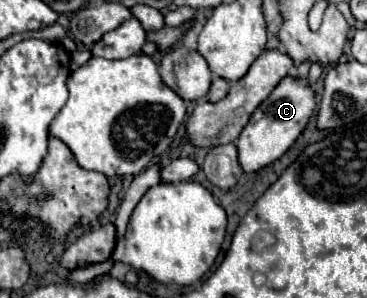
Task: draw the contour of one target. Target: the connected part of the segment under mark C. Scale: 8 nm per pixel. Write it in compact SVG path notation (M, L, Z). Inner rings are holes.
M284 77L276 89L268 95L266 101L260 103L260 107L252 113L248 125L244 127L244 131L238 137L238 159L240 159L240 167L246 173L254 173L266 165L270 165L272 161L280 159L290 145L298 139L298 135L306 129L310 115L316 107L316 99L314 99L314 89L296 77Z

